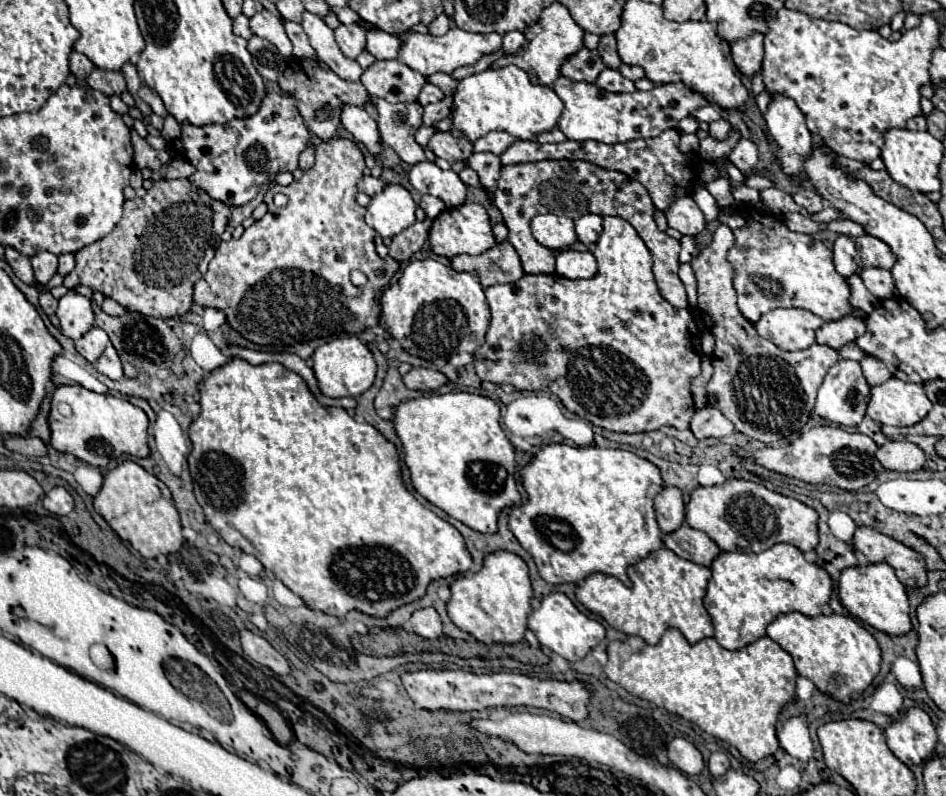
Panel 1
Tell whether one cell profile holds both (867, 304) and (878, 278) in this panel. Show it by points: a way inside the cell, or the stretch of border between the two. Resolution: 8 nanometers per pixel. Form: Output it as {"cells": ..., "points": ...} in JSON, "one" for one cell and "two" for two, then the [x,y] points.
{"cells":"two","points":[[859,274],[867,290],[874,297],[877,297],[877,301]]}

